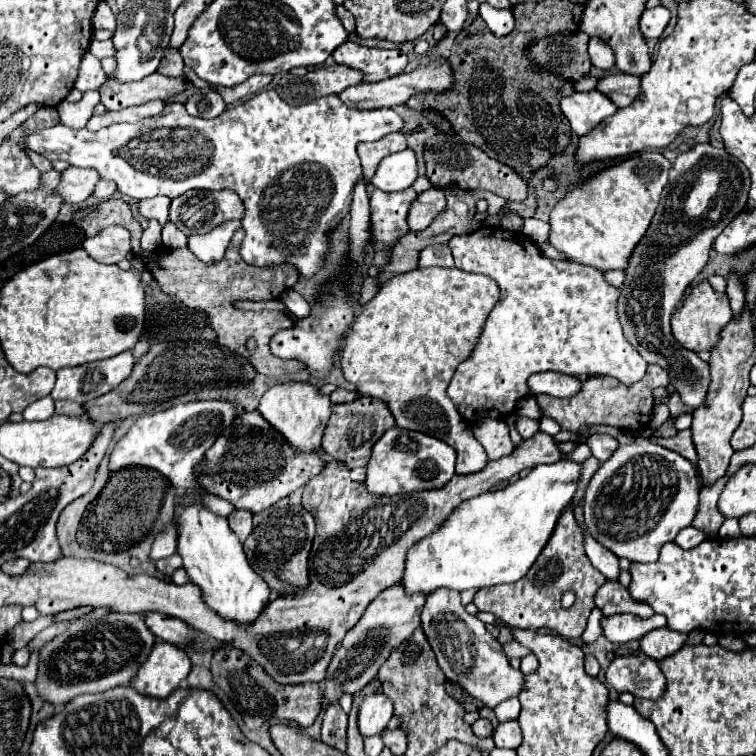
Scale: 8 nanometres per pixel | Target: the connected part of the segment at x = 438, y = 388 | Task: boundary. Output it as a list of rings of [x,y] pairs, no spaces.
[[[418,267],[410,273],[388,279],[378,289],[374,299],[360,309],[342,349],[342,371],[346,381],[354,383],[358,393],[388,403],[398,427],[422,431],[452,445],[452,449],[458,453],[456,473],[464,475],[484,469],[488,457],[484,447],[480,447],[472,435],[472,427],[466,423],[466,419],[460,419],[460,413],[456,411],[452,399],[446,395],[446,389],[458,363],[462,363],[472,353],[480,329],[498,297],[498,283],[486,275],[466,273],[458,267]]]

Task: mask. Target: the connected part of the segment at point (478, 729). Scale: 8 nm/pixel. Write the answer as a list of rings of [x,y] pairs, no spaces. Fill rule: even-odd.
[[[478,719],[472,725],[472,731],[476,737],[490,737],[492,735],[492,723],[488,719]]]

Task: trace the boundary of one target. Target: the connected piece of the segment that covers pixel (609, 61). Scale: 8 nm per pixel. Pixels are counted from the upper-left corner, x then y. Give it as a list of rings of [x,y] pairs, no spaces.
[[[590,39],[588,53],[590,53],[594,67],[598,67],[598,69],[612,69],[614,67],[612,49],[602,39]]]

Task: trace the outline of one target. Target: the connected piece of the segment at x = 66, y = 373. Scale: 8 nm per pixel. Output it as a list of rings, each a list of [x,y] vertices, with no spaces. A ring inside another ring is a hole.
[[[124,351],[116,357],[104,361],[92,361],[74,369],[60,369],[56,385],[52,389],[52,399],[68,399],[86,403],[112,389],[116,389],[128,375],[132,375],[134,357],[132,351]]]

